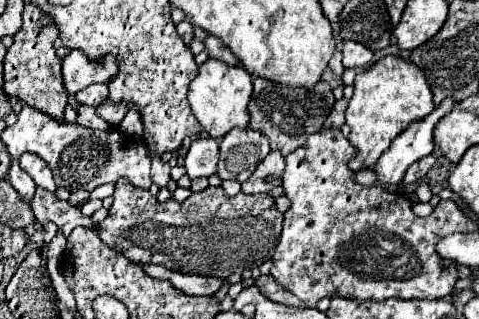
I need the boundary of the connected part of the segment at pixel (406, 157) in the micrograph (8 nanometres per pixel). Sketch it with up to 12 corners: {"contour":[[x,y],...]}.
{"contour":[[442,102],[410,124],[376,162],[376,186],[398,184],[434,150],[432,130],[452,110]]}

